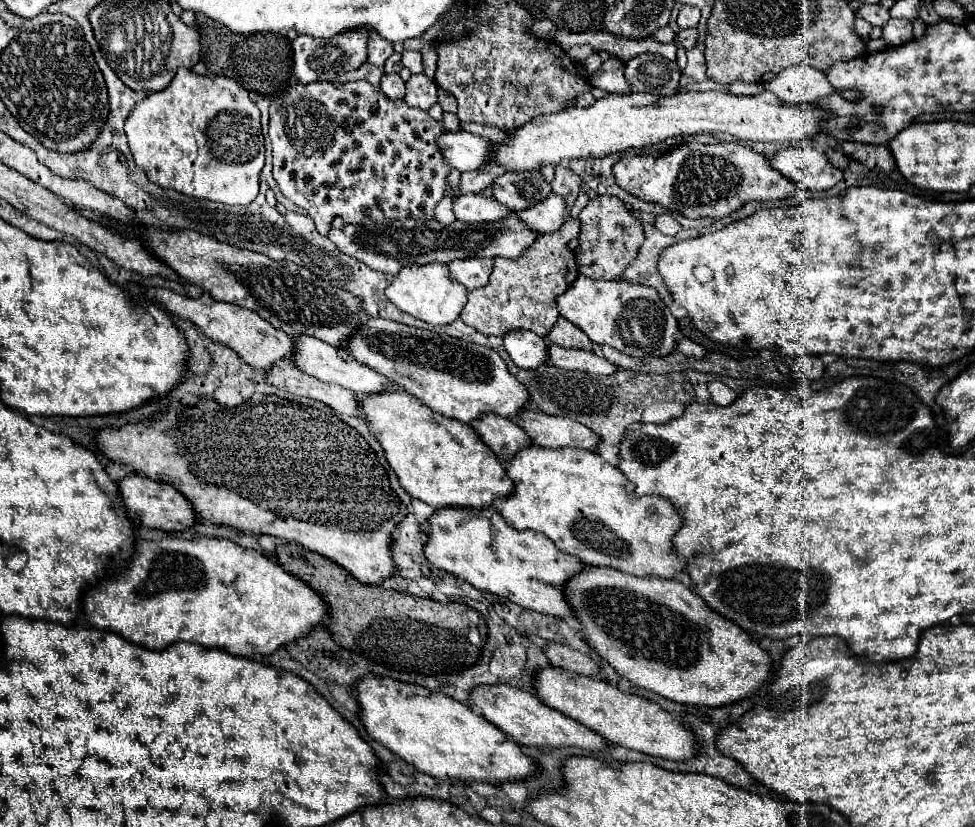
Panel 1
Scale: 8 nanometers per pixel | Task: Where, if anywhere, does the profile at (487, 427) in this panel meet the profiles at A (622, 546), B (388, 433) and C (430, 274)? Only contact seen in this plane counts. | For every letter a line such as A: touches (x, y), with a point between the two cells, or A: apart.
A: touches (516, 452)
B: touches (484, 443)
C: apart

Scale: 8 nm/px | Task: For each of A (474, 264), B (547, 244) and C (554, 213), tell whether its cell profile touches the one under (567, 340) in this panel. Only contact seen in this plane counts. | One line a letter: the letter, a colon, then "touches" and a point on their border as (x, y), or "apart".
A: apart
B: touches (551, 327)
C: apart

